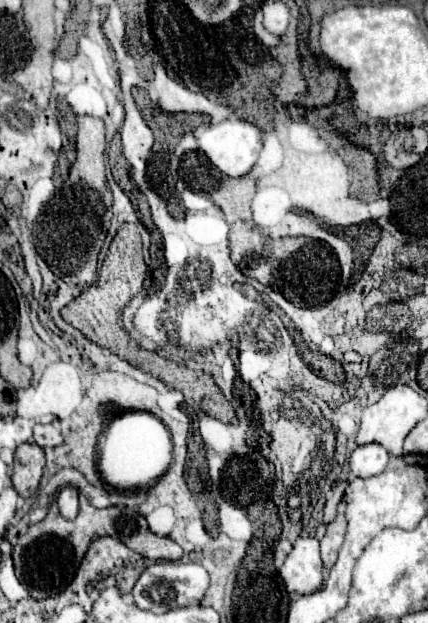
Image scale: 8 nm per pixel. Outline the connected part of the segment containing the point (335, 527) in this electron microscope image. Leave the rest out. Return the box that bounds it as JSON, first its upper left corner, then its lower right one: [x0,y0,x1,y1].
[320,500,346,570]

